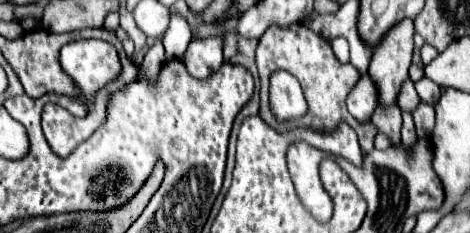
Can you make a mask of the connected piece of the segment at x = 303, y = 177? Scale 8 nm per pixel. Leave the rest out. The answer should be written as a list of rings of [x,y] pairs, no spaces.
[[[302,141],[292,143],[288,149],[288,171],[292,175],[296,193],[312,215],[334,211],[332,197],[324,191],[320,181],[320,161],[326,157],[330,155]]]

